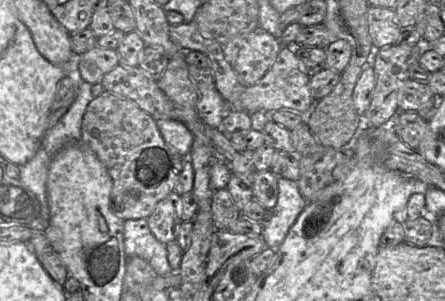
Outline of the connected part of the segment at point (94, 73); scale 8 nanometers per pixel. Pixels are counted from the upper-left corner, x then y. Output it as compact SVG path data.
M95 46L80 55L78 61L79 76L90 84L99 83L103 76L118 64L119 57L116 50Z

